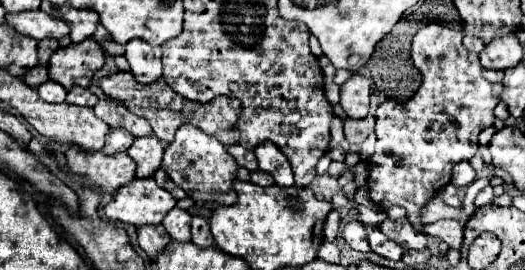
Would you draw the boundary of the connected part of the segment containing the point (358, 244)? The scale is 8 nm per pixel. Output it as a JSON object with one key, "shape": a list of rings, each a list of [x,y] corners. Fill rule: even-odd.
{"shape":[[[347,222],[345,228],[343,228],[343,238],[345,242],[353,248],[353,250],[359,250],[359,252],[369,252],[369,242],[367,242],[367,232],[363,228],[361,222]]]}

